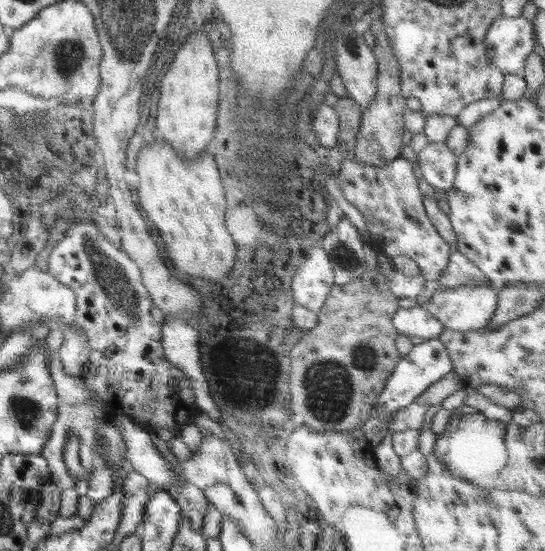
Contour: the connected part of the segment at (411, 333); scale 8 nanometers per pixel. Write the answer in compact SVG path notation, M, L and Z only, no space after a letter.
M421 305L411 309L399 308L392 317L392 324L401 335L408 338L421 337L425 340L437 338L445 329L444 325Z

